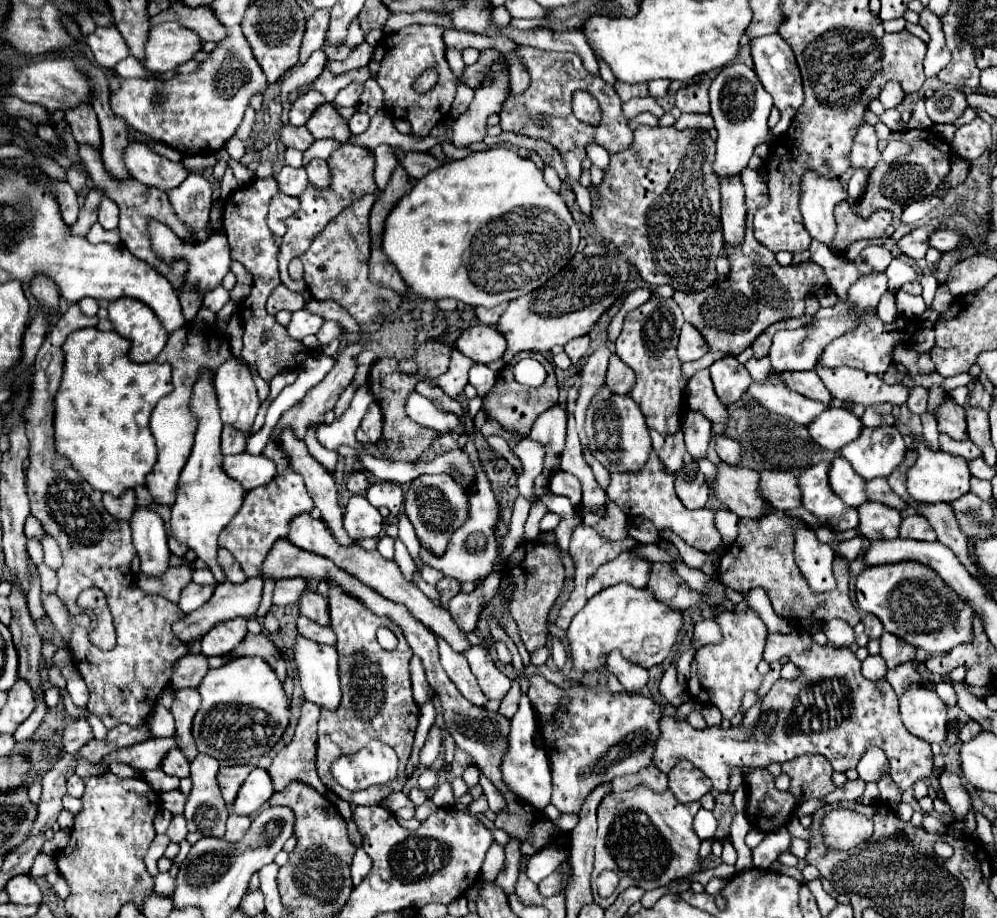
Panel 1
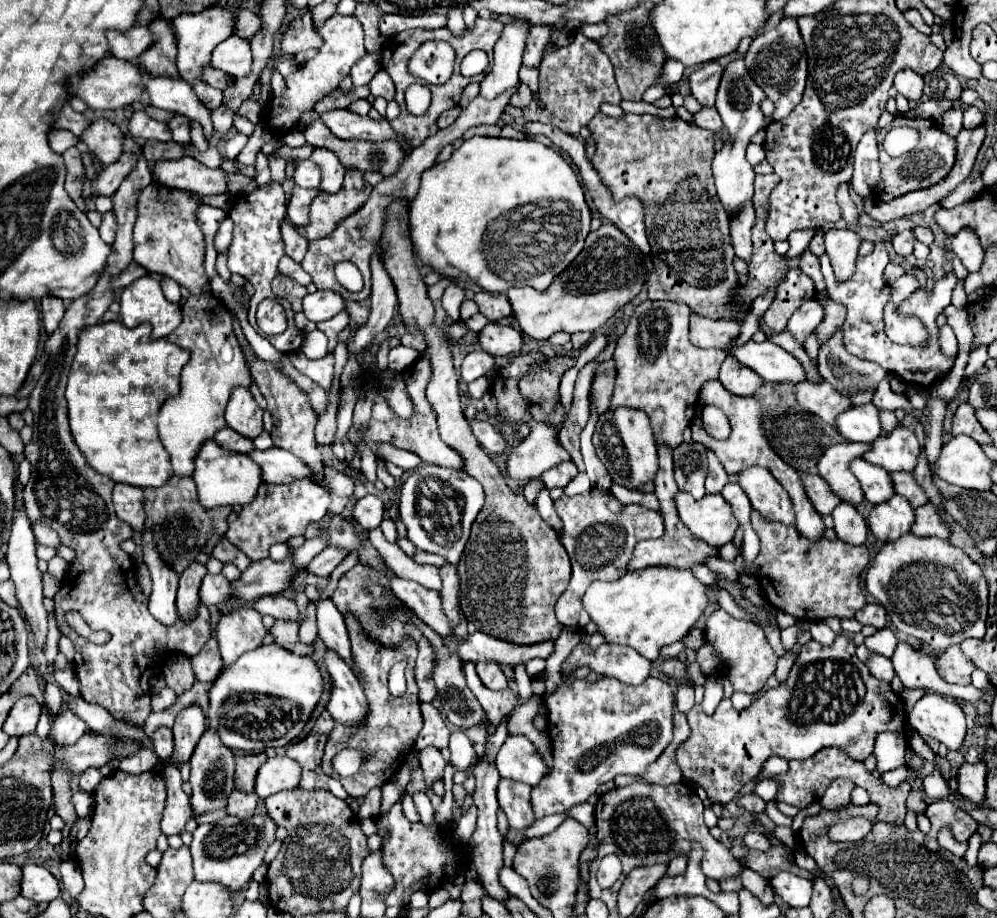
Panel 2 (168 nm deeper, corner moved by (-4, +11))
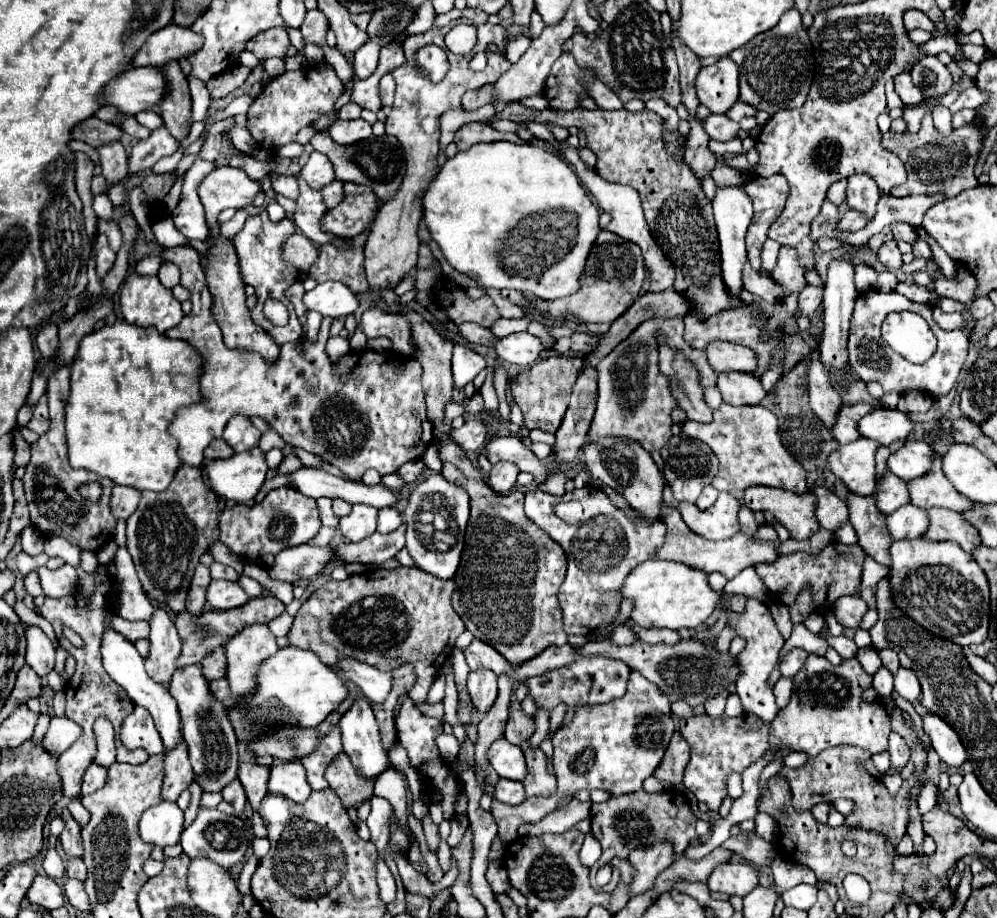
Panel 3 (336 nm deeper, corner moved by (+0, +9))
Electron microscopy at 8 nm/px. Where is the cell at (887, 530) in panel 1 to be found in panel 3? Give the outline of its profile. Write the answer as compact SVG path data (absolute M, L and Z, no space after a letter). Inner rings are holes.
M904 504L886 516L886 526L894 540L920 538L922 532L928 528L928 514L922 508Z

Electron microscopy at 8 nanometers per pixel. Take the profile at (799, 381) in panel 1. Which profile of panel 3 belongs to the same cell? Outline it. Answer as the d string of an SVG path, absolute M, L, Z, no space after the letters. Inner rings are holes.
M712 342L708 344L708 362L716 372L726 370L738 370L738 372L750 372L754 374L758 368L758 356L752 348L730 344L730 342Z

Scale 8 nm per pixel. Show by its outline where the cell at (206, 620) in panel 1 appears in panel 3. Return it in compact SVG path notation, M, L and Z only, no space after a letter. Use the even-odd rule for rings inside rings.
M300 544L294 548L284 548L276 554L274 564L268 568L268 576L280 582L300 582L312 580L322 574L324 568L332 562L332 548L312 548L308 544Z

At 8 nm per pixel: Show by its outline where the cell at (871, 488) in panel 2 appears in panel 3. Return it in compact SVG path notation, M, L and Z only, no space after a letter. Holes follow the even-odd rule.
M890 472L876 480L874 498L876 498L876 506L884 514L890 514L892 510L896 510L896 508L900 508L900 506L910 502L908 490L906 490L906 482L902 478L890 474Z

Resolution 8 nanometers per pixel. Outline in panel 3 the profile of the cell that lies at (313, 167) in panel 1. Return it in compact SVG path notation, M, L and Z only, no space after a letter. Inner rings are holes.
M334 180L334 182L326 184L326 186L322 188L322 196L324 196L324 202L326 202L326 206L328 206L328 208L338 206L338 202L340 202L340 200L342 200L342 196L344 196L342 182L340 182L340 180Z

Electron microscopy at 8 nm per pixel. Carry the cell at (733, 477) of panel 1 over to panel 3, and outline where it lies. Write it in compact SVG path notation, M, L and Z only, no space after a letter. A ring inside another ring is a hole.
M750 486L744 490L744 502L750 510L770 512L794 540L806 540L818 530L814 516L816 498L812 498L812 492L800 496L780 488Z

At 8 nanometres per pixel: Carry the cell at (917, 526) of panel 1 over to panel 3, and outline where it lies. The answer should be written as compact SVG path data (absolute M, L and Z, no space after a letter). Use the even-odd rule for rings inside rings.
M930 508L928 520L930 526L922 534L924 540L950 540L960 544L960 548L966 552L972 552L976 546L980 546L980 536L976 534L976 528L968 524L960 512Z

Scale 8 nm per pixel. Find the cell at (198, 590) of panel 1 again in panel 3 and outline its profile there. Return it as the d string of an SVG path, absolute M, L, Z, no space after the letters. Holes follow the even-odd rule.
M212 580L206 590L206 602L214 610L228 610L234 606L242 606L248 600L250 600L248 594L236 582L228 580Z

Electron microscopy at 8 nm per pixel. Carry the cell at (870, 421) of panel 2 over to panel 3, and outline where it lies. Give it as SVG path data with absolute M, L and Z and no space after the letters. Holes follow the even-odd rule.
M878 408L860 418L858 432L862 438L870 438L880 444L892 444L896 440L904 440L912 432L912 420L900 410Z

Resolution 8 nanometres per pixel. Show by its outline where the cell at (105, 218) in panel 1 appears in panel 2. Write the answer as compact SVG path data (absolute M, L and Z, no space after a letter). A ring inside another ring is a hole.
M106 212L104 214L104 220L102 220L102 226L100 226L100 236L106 244L114 244L114 238L116 238L116 220L114 220L114 212Z

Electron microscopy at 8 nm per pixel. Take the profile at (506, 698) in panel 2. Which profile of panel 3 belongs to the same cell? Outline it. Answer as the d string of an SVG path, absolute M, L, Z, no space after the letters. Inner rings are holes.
M512 710L506 720L504 738L510 744L520 744L524 738L530 738L534 734L534 730L536 730L534 720L530 716L526 716L524 710Z

